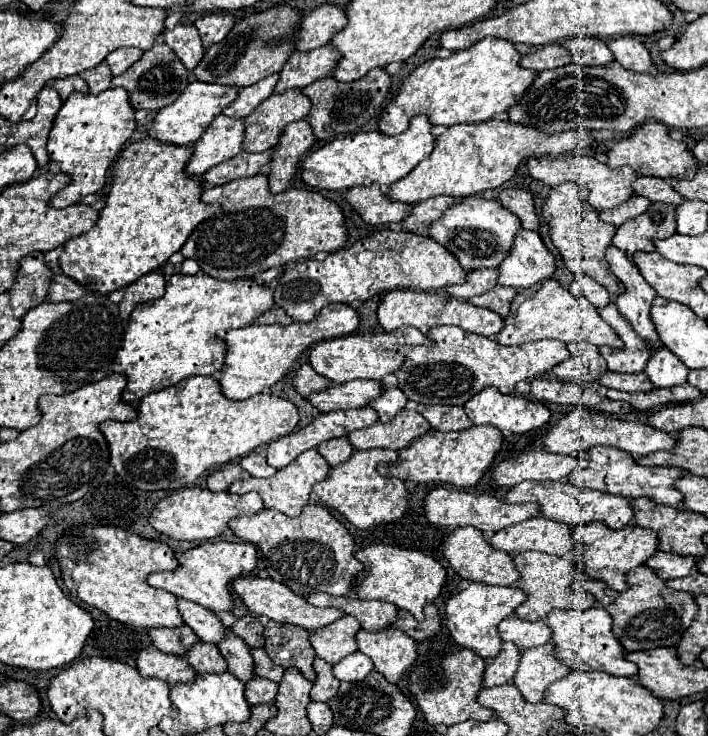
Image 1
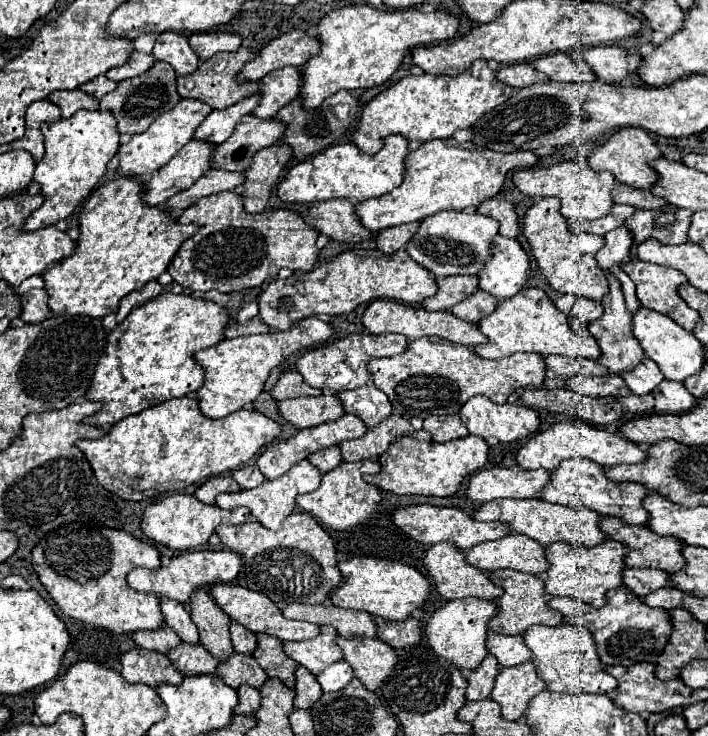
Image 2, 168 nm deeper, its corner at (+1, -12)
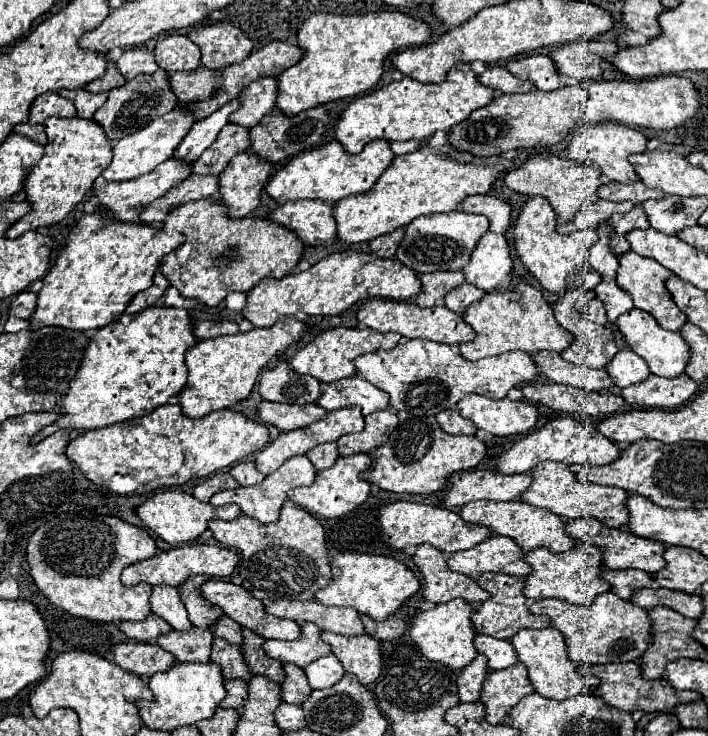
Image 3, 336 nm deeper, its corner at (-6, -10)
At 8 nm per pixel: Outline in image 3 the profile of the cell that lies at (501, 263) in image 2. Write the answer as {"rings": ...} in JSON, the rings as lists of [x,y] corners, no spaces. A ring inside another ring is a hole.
{"rings":[[[493,232],[485,234],[485,238],[479,240],[477,250],[471,256],[471,262],[463,268],[467,282],[485,292],[495,290],[511,274],[511,270],[511,248],[505,236]]]}

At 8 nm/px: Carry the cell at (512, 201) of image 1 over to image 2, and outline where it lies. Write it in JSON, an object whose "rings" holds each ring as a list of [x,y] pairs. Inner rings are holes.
{"rings":[[[490,198],[490,200],[482,202],[476,208],[476,212],[484,214],[484,216],[492,216],[494,220],[498,220],[498,224],[500,224],[498,232],[500,232],[500,236],[516,238],[516,234],[518,234],[518,216],[516,216],[514,206],[508,200]]]}

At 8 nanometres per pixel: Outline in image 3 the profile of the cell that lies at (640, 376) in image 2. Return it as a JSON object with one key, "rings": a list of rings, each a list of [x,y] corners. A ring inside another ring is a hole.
{"rings":[[[633,350],[617,352],[605,370],[609,372],[611,380],[619,388],[633,386],[637,382],[643,382],[643,378],[651,376],[649,366],[645,366],[645,362],[641,362],[641,358],[637,354],[633,354]]]}

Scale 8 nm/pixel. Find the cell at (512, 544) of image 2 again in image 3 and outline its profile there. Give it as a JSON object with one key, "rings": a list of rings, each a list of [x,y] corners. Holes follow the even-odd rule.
{"rings":[[[491,536],[485,542],[461,550],[449,556],[449,568],[467,576],[479,576],[483,572],[503,572],[517,578],[525,578],[529,574],[529,566],[525,566],[525,552],[513,538]]]}

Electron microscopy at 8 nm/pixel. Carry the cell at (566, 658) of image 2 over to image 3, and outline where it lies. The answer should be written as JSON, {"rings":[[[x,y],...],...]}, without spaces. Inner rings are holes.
{"rings":[[[553,626],[541,628],[541,630],[529,630],[529,628],[519,630],[511,638],[511,644],[517,650],[519,662],[523,662],[529,668],[529,680],[535,686],[535,692],[539,692],[545,698],[565,700],[599,686],[597,678],[581,676],[581,672],[577,670],[577,664],[573,664],[573,660],[567,656],[565,638],[561,638],[561,632],[553,630]]]}

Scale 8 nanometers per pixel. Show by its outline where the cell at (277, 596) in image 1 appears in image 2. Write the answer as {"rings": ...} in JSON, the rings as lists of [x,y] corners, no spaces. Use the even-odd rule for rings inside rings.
{"rings":[[[214,584],[214,586],[210,586],[210,596],[232,620],[240,622],[242,626],[246,626],[254,634],[264,632],[264,634],[270,634],[270,636],[278,636],[280,640],[308,640],[308,638],[314,638],[320,632],[320,628],[310,624],[310,622],[286,620],[268,596],[262,596],[258,592],[252,592],[248,588],[236,586],[236,584]]]}

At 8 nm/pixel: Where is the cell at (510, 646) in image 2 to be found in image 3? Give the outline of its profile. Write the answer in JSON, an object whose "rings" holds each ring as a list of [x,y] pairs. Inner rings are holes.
{"rings":[[[477,634],[475,648],[477,648],[477,652],[481,652],[489,658],[491,670],[509,668],[511,664],[517,662],[517,652],[513,650],[513,644],[509,640],[499,640],[499,638]]]}

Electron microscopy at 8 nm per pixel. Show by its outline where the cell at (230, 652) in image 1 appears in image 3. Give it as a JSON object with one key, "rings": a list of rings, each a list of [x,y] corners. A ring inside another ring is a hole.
{"rings":[[[197,574],[187,578],[181,586],[179,586],[179,594],[181,600],[189,612],[189,620],[193,622],[193,626],[197,628],[211,628],[213,622],[217,622],[223,616],[223,610],[219,606],[213,606],[207,598],[203,598],[203,594],[199,592],[203,582],[207,582],[209,576]]]}

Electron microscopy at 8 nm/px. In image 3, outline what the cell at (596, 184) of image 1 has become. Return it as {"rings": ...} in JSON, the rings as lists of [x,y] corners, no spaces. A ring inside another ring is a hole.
{"rings":[[[533,156],[523,166],[507,172],[505,184],[511,190],[527,196],[545,196],[561,220],[573,220],[575,214],[581,210],[581,206],[587,206],[599,200],[597,190],[603,184],[601,176],[603,174],[599,166],[593,166],[593,164],[563,160],[559,156]]]}

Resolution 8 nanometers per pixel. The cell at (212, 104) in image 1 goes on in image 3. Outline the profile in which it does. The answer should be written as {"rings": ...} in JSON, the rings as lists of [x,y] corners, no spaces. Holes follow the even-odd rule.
{"rings":[[[173,108],[169,114],[163,114],[161,118],[153,120],[149,126],[145,126],[143,130],[137,130],[135,134],[129,134],[125,138],[121,138],[115,146],[113,146],[113,162],[103,170],[103,178],[105,180],[133,180],[141,174],[149,174],[155,170],[155,166],[159,166],[161,162],[165,162],[167,158],[173,156],[175,148],[183,142],[187,130],[195,124],[195,114],[189,108]]]}

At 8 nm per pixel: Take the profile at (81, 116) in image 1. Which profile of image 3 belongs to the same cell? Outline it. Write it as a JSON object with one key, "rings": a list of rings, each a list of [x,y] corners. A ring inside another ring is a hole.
{"rings":[[[53,116],[45,120],[45,132],[49,138],[45,154],[37,162],[37,166],[31,168],[25,182],[27,200],[33,204],[33,210],[7,230],[9,238],[17,238],[23,232],[61,222],[85,198],[97,176],[103,174],[105,166],[109,166],[113,158],[111,142],[109,138],[105,138],[101,126],[95,120],[83,120],[77,116],[63,120]]]}

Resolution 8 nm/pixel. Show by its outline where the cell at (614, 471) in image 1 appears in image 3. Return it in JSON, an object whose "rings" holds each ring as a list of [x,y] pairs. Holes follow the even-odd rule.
{"rings":[[[541,462],[531,470],[531,476],[533,484],[521,496],[521,500],[527,504],[547,508],[565,520],[597,518],[611,528],[623,528],[625,522],[629,522],[629,510],[625,510],[625,498],[629,498],[627,490],[617,490],[615,486],[601,486],[593,482],[577,482],[575,472],[565,462]]]}

